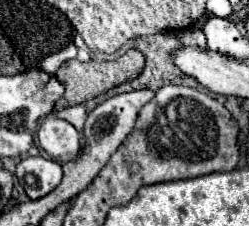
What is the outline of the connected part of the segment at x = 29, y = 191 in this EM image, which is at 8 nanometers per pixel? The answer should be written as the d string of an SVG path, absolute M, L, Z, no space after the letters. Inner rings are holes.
M40 155L26 157L16 165L16 179L30 199L40 199L58 187L62 181L62 167Z

